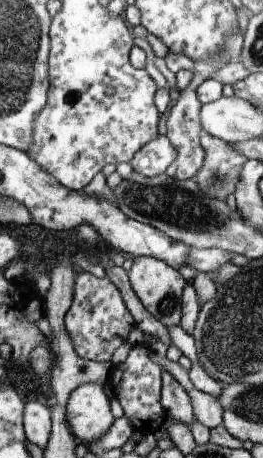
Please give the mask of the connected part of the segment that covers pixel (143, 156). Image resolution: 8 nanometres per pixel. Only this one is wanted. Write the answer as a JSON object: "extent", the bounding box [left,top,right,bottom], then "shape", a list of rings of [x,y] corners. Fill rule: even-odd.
{"extent":[130,135,177,177],"shape":[[[159,135],[143,145],[134,154],[130,165],[133,171],[144,177],[154,177],[166,173],[166,170],[177,160],[176,150],[166,136]]]}

